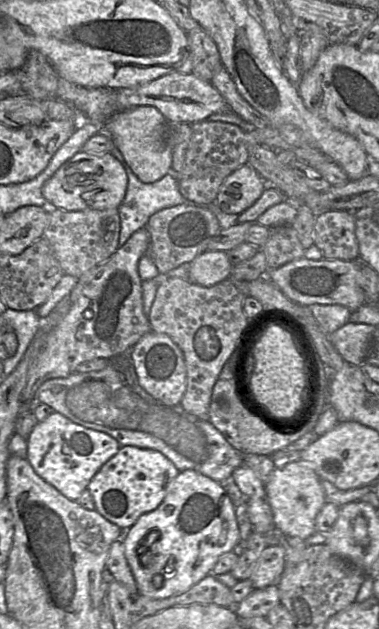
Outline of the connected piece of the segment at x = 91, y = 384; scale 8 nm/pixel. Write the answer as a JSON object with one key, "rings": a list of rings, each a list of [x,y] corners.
{"rings":[[[128,349],[108,359],[108,364],[103,370],[74,373],[64,379],[48,380],[37,391],[37,403],[49,405],[55,412],[80,426],[111,436],[121,447],[135,446],[159,451],[179,472],[192,469],[224,486],[231,480],[234,470],[244,464],[242,454],[226,441],[209,420],[202,420],[187,413],[180,404],[166,406],[149,395],[139,385],[131,356],[132,349]]]}

